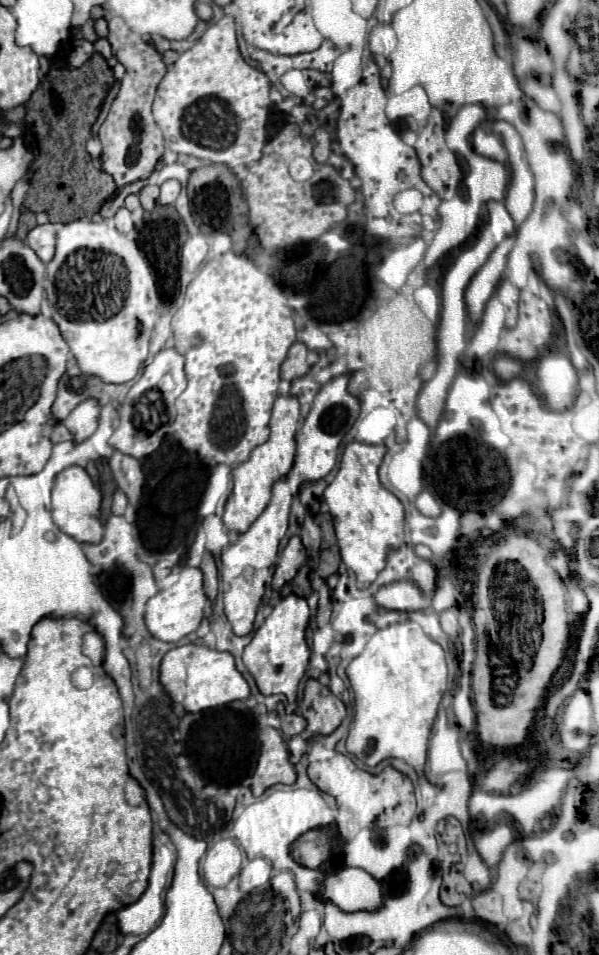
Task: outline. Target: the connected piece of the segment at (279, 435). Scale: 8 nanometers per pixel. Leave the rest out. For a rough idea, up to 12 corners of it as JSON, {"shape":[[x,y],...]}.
{"shape":[[279,396],[269,440],[233,468],[223,526],[243,534],[295,462],[299,402]]}

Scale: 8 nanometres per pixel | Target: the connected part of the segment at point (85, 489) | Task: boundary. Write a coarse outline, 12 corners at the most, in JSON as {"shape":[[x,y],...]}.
{"shape":[[85,468],[55,476],[51,516],[77,542],[101,542],[101,488]]}

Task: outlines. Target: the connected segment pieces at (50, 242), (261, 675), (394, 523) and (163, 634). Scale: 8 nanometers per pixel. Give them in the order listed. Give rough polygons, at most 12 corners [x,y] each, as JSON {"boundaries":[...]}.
{"boundaries":[[[35,226],[27,244],[43,262],[55,252],[55,226]],[[283,598],[243,664],[261,694],[295,702],[311,650],[307,600]],[[347,444],[323,494],[357,588],[403,544],[383,444]],[[199,568],[147,602],[149,632],[179,642],[203,620],[207,596]]]}

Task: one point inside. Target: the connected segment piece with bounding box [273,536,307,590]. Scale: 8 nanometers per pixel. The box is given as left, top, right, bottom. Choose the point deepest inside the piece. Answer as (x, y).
(293, 555)

